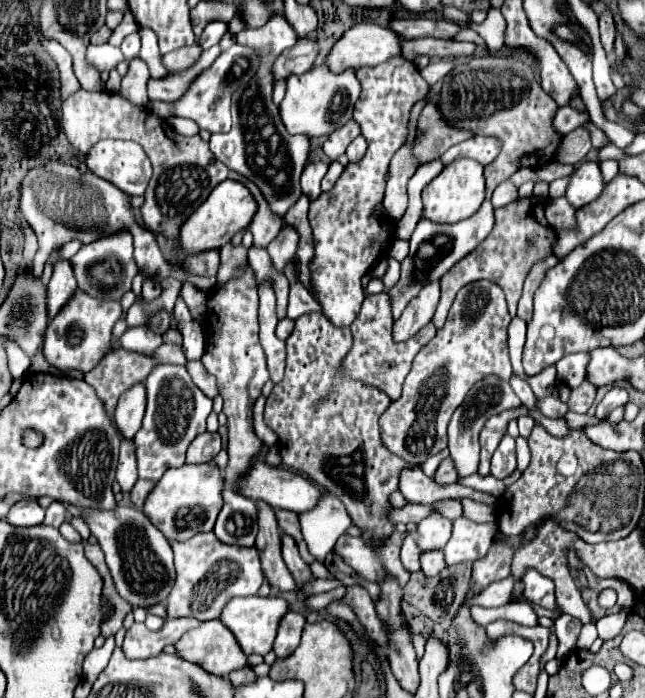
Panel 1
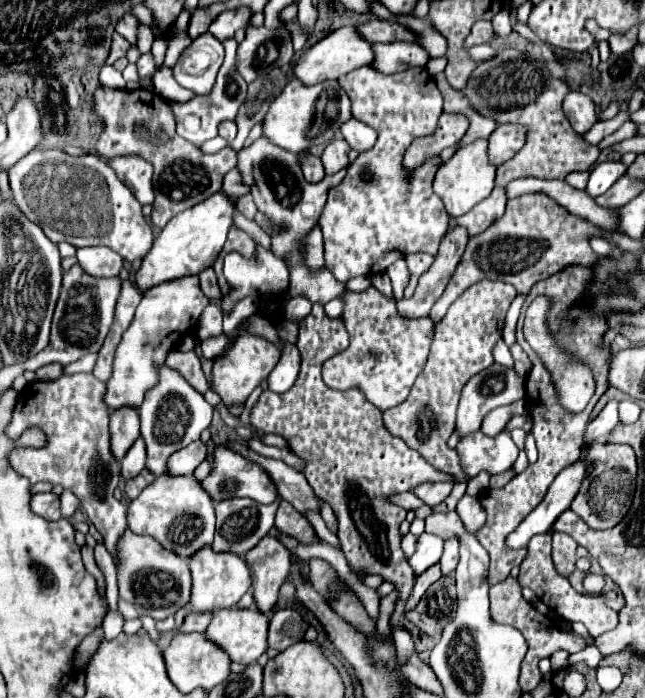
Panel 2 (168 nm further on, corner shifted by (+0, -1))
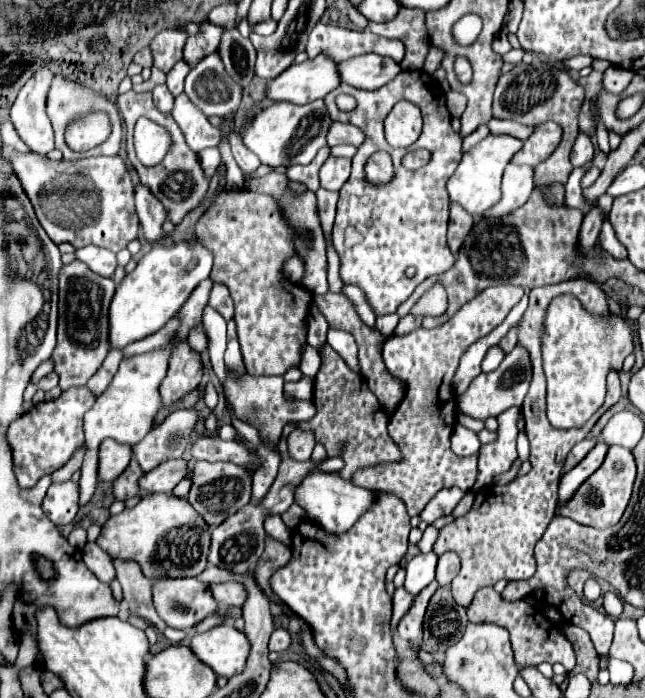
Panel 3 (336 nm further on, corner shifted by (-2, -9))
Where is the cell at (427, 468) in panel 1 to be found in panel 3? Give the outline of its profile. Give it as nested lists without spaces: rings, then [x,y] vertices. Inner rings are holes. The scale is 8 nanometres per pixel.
[[[455,424],[453,428],[453,434],[451,434],[451,450],[457,454],[457,456],[471,456],[471,454],[477,454],[479,450],[479,438],[473,430],[461,426],[461,424]]]

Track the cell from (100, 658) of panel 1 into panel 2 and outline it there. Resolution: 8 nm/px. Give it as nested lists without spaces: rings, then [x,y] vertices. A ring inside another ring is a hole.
[[[103,544],[95,546],[95,562],[105,576],[105,594],[107,594],[107,602],[109,602],[109,611],[116,611],[119,600],[119,596],[117,596],[117,570],[115,570],[117,566],[113,564],[113,558]]]

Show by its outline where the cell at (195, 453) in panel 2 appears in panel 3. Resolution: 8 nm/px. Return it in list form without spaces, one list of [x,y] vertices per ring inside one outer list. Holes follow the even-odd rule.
[[[183,458],[177,460],[167,460],[159,464],[159,468],[153,468],[143,476],[139,482],[147,494],[153,492],[171,492],[183,478],[189,474],[189,464]]]

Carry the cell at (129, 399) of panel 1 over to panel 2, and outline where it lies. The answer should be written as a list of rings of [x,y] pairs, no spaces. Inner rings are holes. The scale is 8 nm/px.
[[[119,408],[111,412],[111,424],[109,424],[109,434],[111,434],[111,448],[115,460],[121,460],[125,452],[131,448],[131,444],[139,436],[139,416],[135,408]]]

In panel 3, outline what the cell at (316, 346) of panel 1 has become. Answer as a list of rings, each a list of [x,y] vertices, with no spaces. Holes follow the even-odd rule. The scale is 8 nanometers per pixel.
[[[329,344],[321,346],[319,356],[321,368],[315,376],[313,388],[313,404],[317,408],[317,414],[307,422],[297,422],[297,430],[313,432],[315,442],[325,446],[329,458],[341,458],[345,462],[343,470],[337,472],[345,482],[353,482],[353,474],[357,470],[373,468],[383,462],[403,460],[399,446],[387,432],[389,414],[381,408],[379,400],[369,390],[363,376],[351,370]]]

